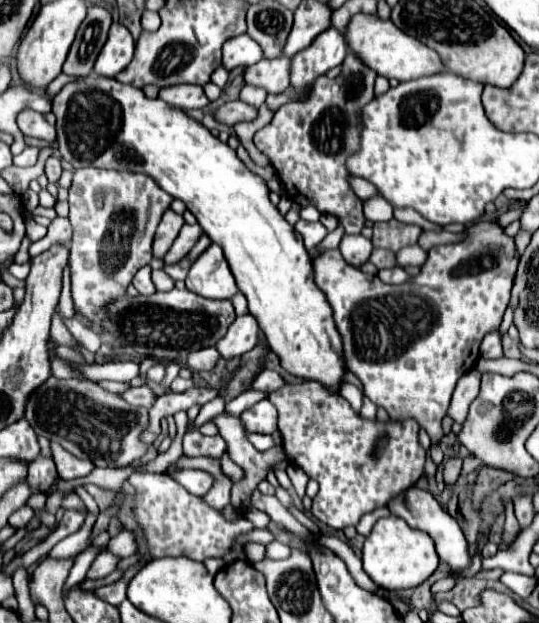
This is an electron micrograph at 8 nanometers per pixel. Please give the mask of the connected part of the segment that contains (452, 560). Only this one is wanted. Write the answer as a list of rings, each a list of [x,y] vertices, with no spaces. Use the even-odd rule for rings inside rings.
[[[412,486],[410,490],[404,490],[396,498],[392,498],[388,502],[388,510],[394,516],[400,516],[402,520],[406,520],[412,528],[422,530],[422,532],[428,532],[428,536],[436,544],[436,550],[438,550],[440,560],[446,562],[446,564],[450,564],[452,566],[452,572],[458,572],[458,570],[462,570],[462,568],[466,568],[470,564],[470,558],[472,556],[468,552],[468,544],[466,544],[466,538],[464,538],[458,522],[438,504],[438,500],[430,492],[426,492],[426,490],[418,488],[418,486]]]

